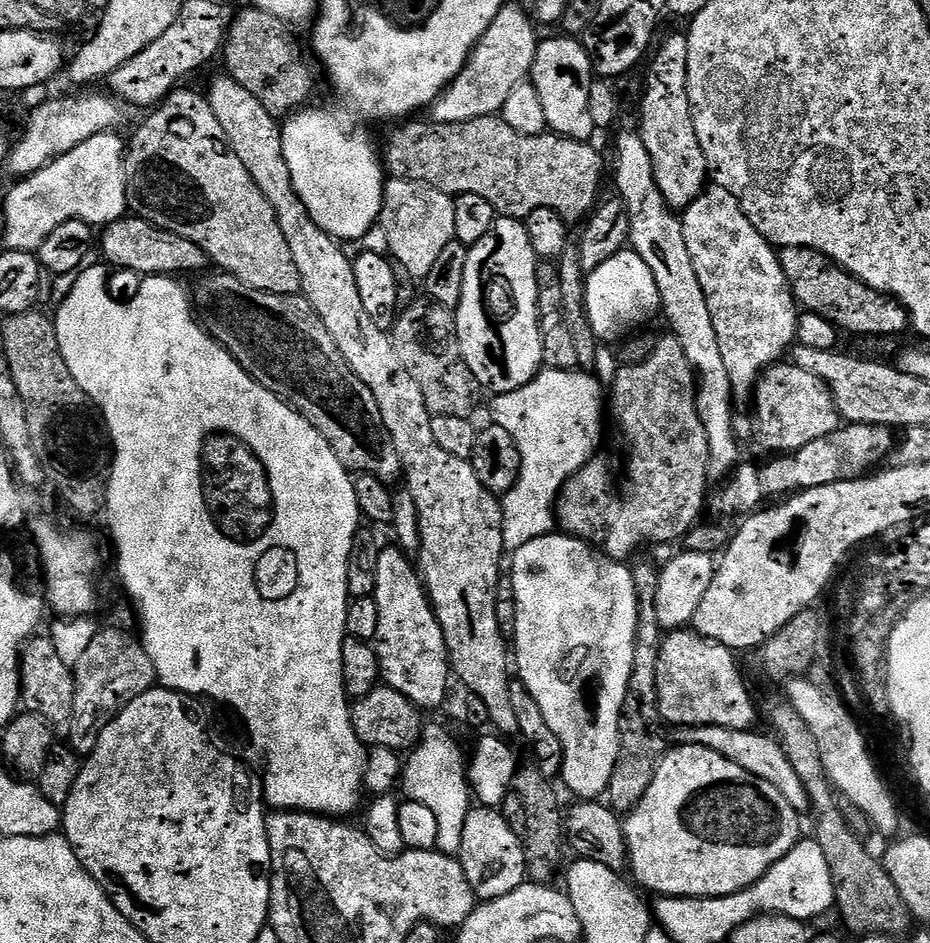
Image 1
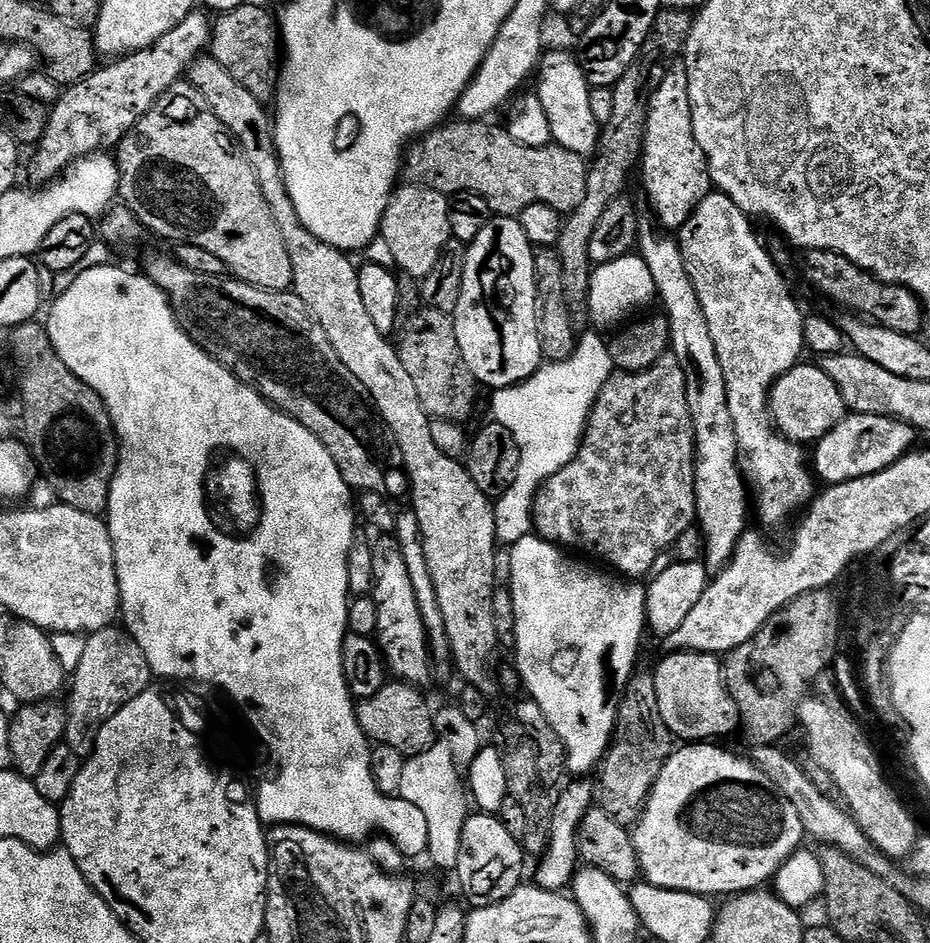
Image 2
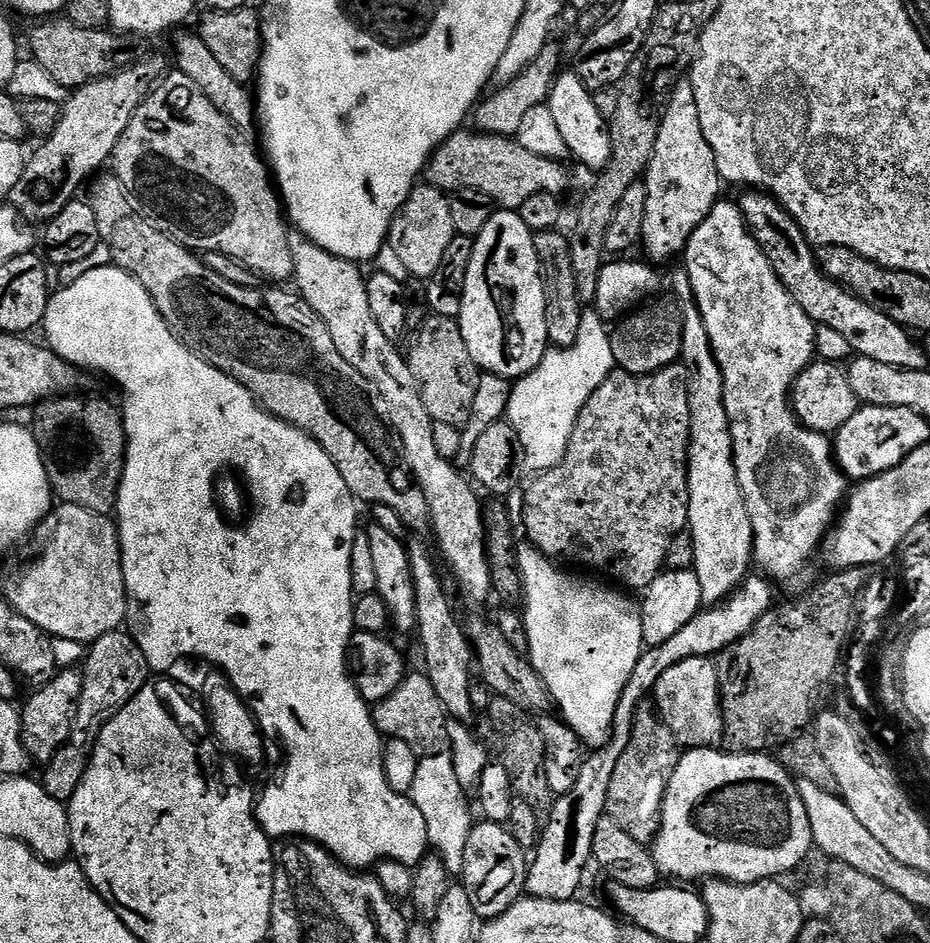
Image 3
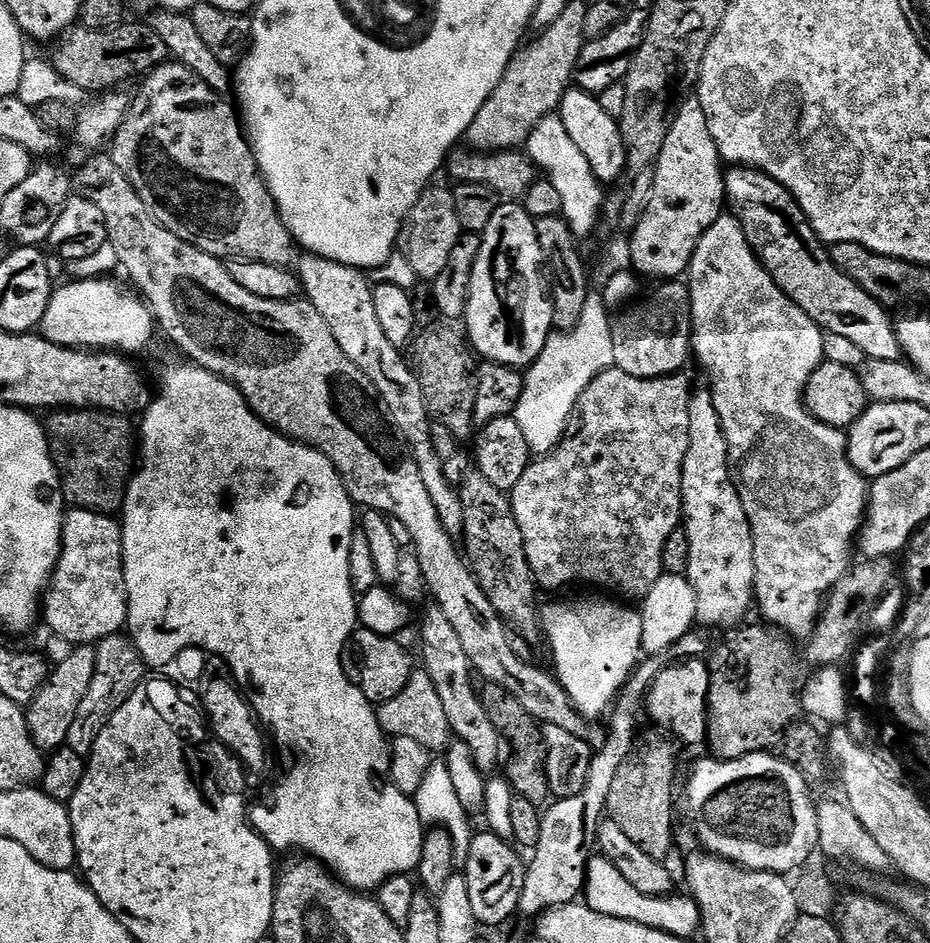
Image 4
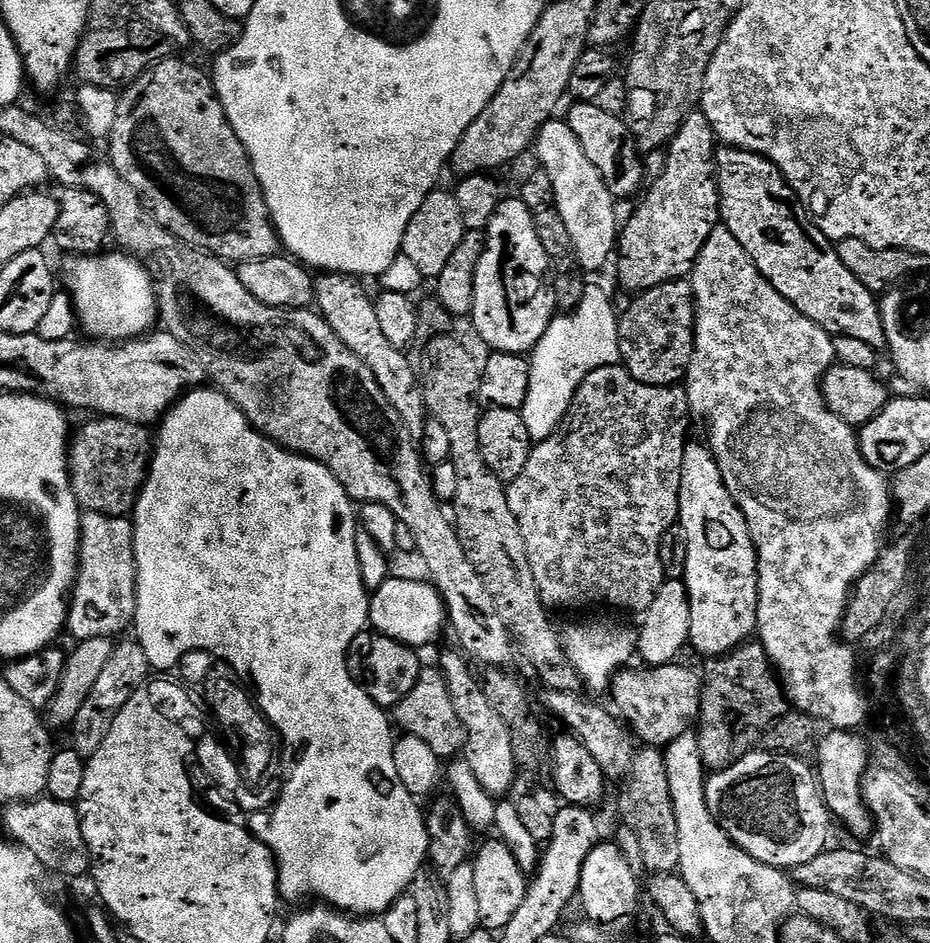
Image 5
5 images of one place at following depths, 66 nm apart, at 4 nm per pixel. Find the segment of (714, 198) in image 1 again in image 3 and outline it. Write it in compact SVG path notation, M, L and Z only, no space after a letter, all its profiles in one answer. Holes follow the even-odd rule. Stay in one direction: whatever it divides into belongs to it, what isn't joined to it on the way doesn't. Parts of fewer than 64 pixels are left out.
M718 202L710 210L706 222L694 230L687 248L682 253L683 267L688 273L688 281L692 287L692 297L696 299L698 310L702 314L702 322L706 322L706 334L710 334L710 346L714 350L714 358L722 372L724 379L724 401L726 402L726 414L730 418L730 434L732 435L732 445L734 446L734 466L736 467L736 477L738 486L744 495L746 510L750 514L750 526L752 527L752 551L754 553L755 563L760 564L759 571L765 577L776 580L792 580L808 563L812 560L812 555L821 551L822 545L841 511L842 505L846 499L846 477L841 472L840 467L836 465L834 459L834 444L825 433L811 432L800 423L796 417L790 403L790 393L792 383L796 377L802 374L802 370L813 363L816 347L814 338L816 337L817 325L813 324L809 316L804 313L802 306L794 302L792 295L782 286L778 274L770 266L766 254L761 250L760 243L752 237L748 230L748 225L744 223L744 216L740 212L739 203L724 204Z

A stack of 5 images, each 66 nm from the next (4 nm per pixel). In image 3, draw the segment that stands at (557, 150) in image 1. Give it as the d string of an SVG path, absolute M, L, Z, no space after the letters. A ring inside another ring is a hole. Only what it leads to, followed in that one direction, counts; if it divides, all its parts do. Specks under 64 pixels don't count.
M461 130L436 148L428 160L423 179L439 192L451 194L462 190L478 190L492 199L500 210L519 210L522 202L534 194L545 192L563 197L568 188L568 172L558 160L530 154L516 139L479 130Z

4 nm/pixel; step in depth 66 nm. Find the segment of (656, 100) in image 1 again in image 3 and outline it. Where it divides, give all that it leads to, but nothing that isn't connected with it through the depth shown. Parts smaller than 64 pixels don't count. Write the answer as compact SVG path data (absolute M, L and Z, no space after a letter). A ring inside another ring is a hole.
M682 78L670 89L664 112L660 116L658 142L654 142L654 154L648 170L642 177L646 190L646 219L642 221L642 249L649 261L672 260L687 248L694 230L706 222L710 210L721 199L720 171L702 134L702 122L698 118L698 101L694 98L691 79Z

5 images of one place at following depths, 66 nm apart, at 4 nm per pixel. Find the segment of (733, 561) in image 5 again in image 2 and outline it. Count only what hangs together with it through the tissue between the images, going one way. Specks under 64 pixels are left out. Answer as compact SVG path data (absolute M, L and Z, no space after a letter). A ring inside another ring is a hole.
M648 222L641 223L638 254L646 262L646 266L650 266L650 274L654 274L658 300L659 303L664 303L663 311L668 317L668 325L672 330L671 351L679 358L680 365L684 367L684 373L688 379L686 398L690 402L690 414L694 422L694 438L696 439L696 518L698 528L708 535L704 540L705 558L703 559L709 569L720 570L735 556L736 548L749 527L750 492L746 487L744 473L740 470L738 438L734 434L734 418L730 418L730 402L726 394L726 374L722 370L722 362L718 360L718 350L714 344L714 338L711 337L710 326L700 305L696 287L688 273L688 263L684 261L681 245L679 243L676 245L668 236L671 235L659 227L651 228Z

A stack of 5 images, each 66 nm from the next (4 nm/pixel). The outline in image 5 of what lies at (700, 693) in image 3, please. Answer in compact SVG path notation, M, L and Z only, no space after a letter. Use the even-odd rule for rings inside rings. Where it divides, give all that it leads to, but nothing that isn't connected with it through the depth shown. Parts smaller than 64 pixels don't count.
M680 662L648 667L640 666L640 669L632 667L625 667L612 678L610 693L612 692L612 700L616 703L615 711L641 745L663 750L675 742L683 732L689 731L691 724L688 723L691 720L693 723L699 717L701 677L697 673L695 676L690 669L683 668Z

